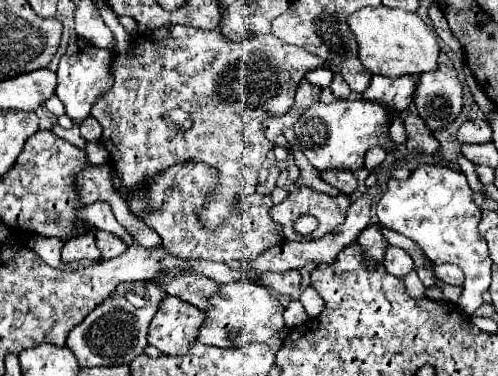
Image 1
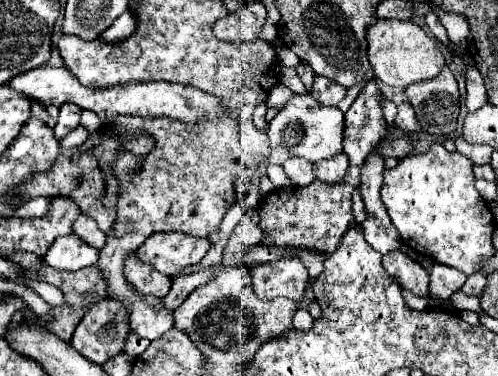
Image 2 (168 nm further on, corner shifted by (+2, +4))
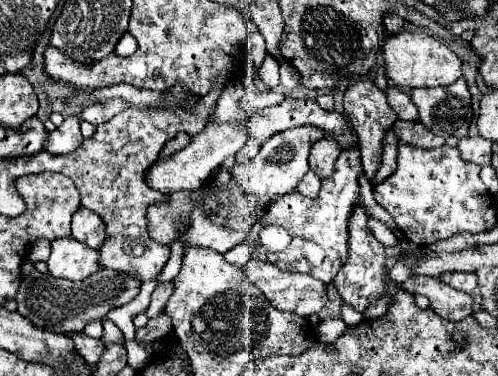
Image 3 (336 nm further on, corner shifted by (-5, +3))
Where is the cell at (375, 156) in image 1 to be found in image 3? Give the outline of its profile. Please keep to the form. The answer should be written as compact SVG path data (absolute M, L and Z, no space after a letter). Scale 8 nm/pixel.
M397 121L393 127L397 139L403 139L407 143L413 143L417 147L441 147L445 145L443 137L433 135L431 131L427 131L419 121Z

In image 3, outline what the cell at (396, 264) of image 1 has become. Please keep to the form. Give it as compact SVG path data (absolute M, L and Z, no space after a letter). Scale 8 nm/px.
M415 277L417 285L413 289L413 293L421 293L425 297L429 297L431 301L431 309L437 311L441 317L449 319L449 321L461 321L467 315L471 315L473 311L473 297L463 293L463 291L455 291L453 287L447 287L445 283L441 283L435 277Z

